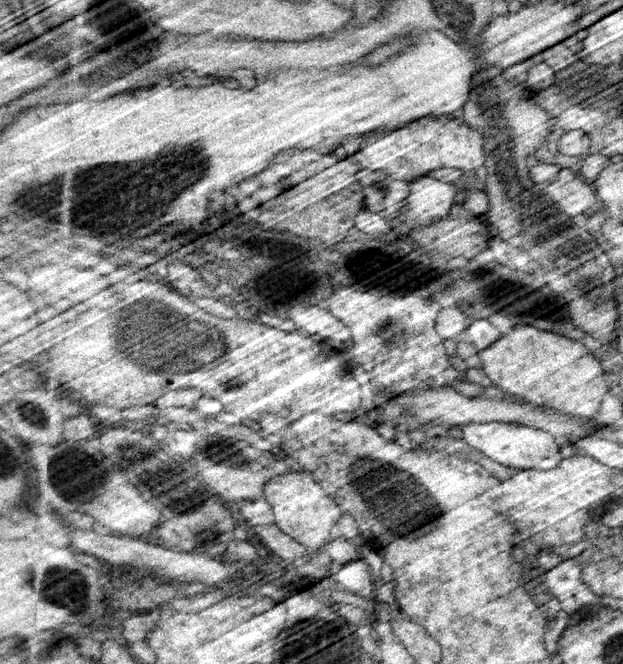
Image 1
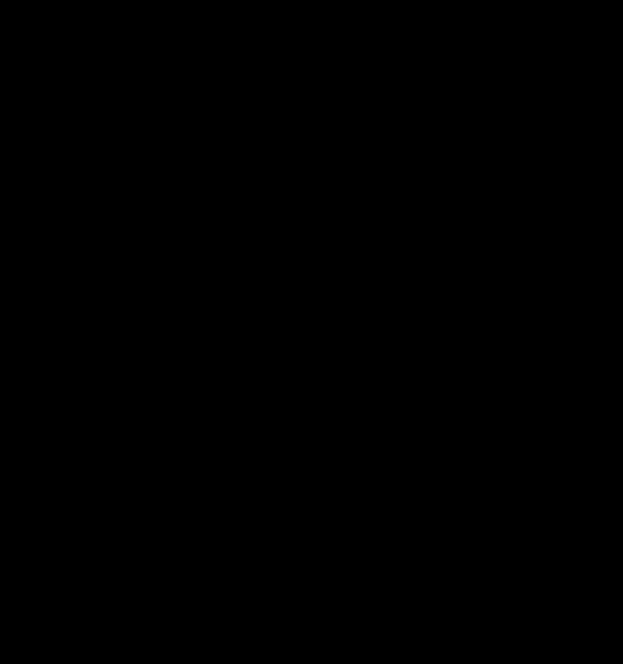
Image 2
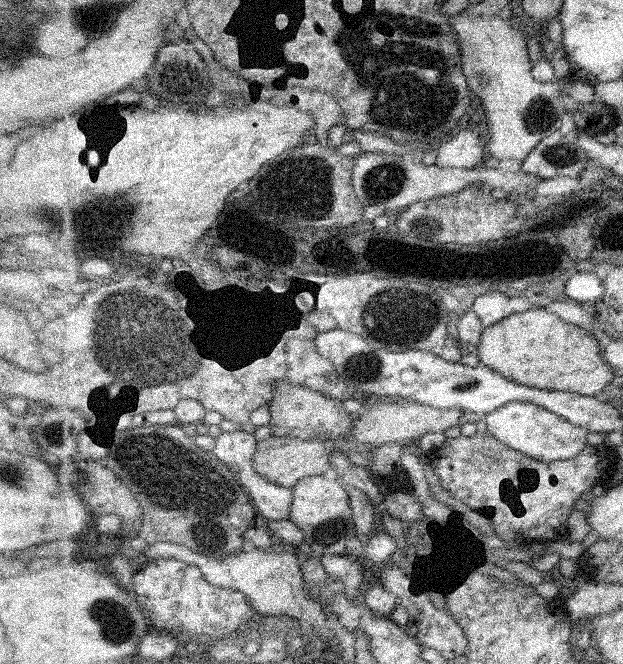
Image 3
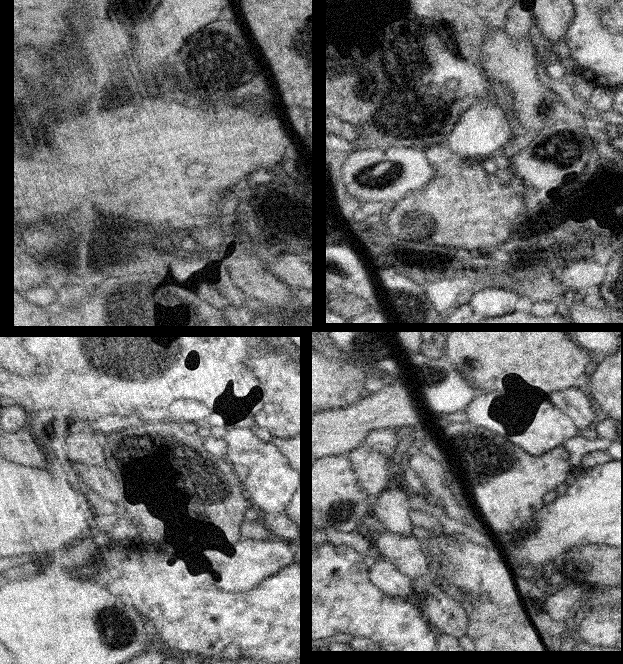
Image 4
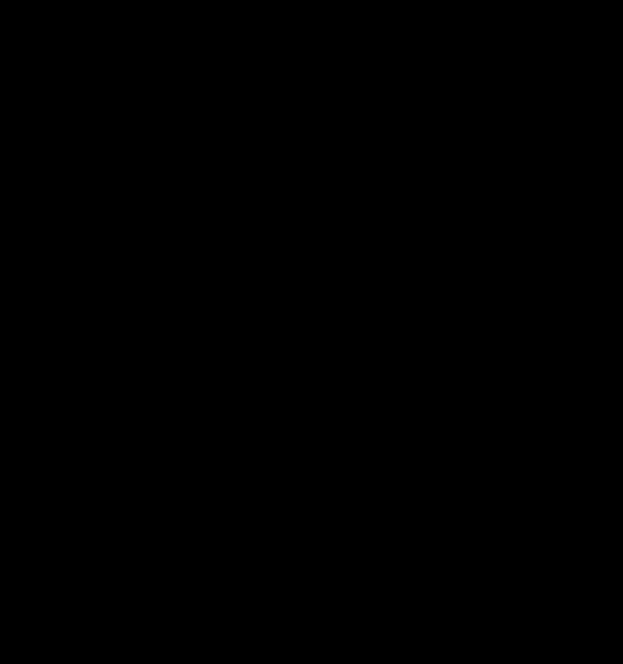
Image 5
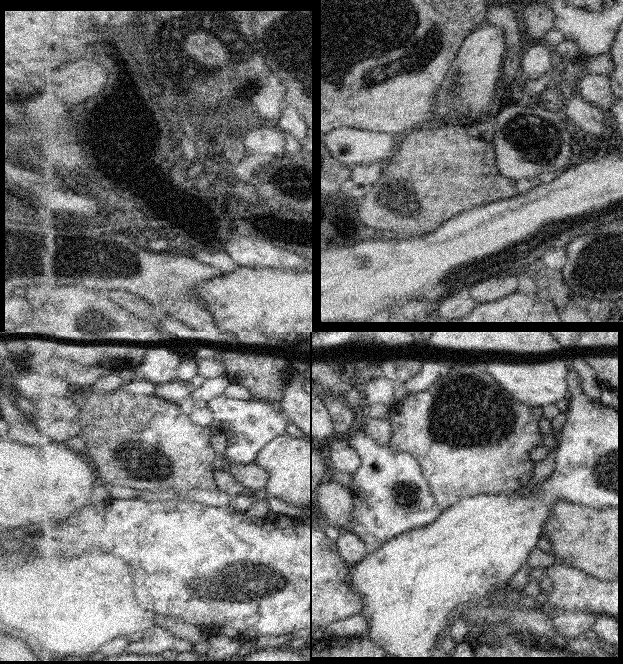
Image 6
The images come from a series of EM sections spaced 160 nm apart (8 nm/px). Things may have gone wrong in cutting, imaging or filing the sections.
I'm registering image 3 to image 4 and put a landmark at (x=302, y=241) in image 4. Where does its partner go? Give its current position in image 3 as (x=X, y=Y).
(x=269, y=257)

